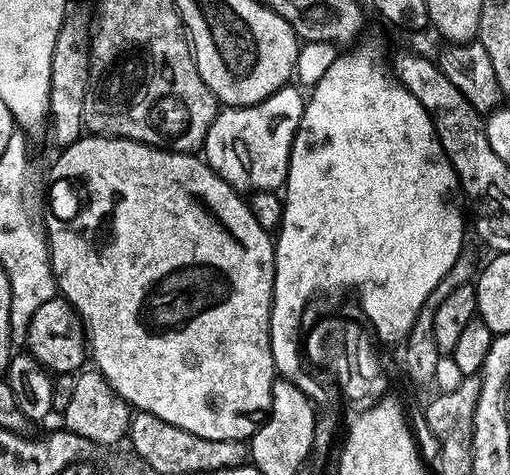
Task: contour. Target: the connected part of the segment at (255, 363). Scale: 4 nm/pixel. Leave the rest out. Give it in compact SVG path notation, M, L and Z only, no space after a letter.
M82 135L82 136L81 136L81 137L80 137L80 138L78 138L78 140L76 140L76 141L75 141L75 142L74 142L74 143L70 143L70 144L69 144L69 145L66 145L66 146L63 146L63 148L61 148L61 149L60 149L60 150L59 150L59 152L60 152L60 154L58 154L58 155L57 155L57 157L56 157L56 162L54 162L54 163L53 163L53 165L52 165L52 173L53 173L53 175L54 175L54 176L56 176L56 177L72 177L72 176L74 176L74 175L75 175L75 173L76 173L76 169L80 169L80 177L81 177L81 179L82 179L82 180L84 180L84 189L85 189L85 191L86 191L86 192L88 192L88 206L86 206L86 207L85 207L85 209L83 209L83 208L81 208L81 209L80 209L80 210L79 210L79 213L78 213L78 221L79 221L79 224L81 224L81 223L82 223L82 224L84 224L84 225L96 225L96 224L100 224L100 225L112 225L112 238L110 238L110 239L109 239L109 241L108 241L108 242L106 242L106 243L105 243L105 245L104 245L104 246L102 246L102 247L101 247L101 249L96 249L96 237L95 237L95 235L94 235L94 234L92 234L92 233L88 233L88 234L84 234L84 233L80 233L80 229L79 229L79 227L78 227L78 226L79 226L79 224L76 224L76 223L72 223L72 224L69 224L69 225L67 225L67 226L66 226L66 227L52 227L52 228L49 228L49 229L48 229L48 230L47 230L47 233L46 233L46 236L47 236L47 238L48 238L48 254L50 254L50 256L52 256L52 272L53 272L53 273L55 273L55 274L56 274L56 279L57 279L57 282L58 282L58 293L59 293L59 296L61 296L61 297L63 297L63 298L64 298L64 300L65 300L65 301L68 301L68 302L69 302L69 303L71 303L71 304L72 304L72 305L73 305L73 307L75 307L75 308L76 308L76 311L77 311L77 313L79 313L79 314L80 314L80 320L81 320L81 321L83 321L83 322L84 322L84 332L85 332L85 334L86 334L86 345L87 345L87 348L88 348L88 349L89 349L89 350L90 350L90 357L91 357L91 360L92 360L92 357L93 357L93 359L94 359L94 360L96 360L96 362L94 362L94 365L95 365L95 368L96 368L96 369L97 369L97 370L98 370L98 371L99 371L99 372L100 372L100 374L101 374L101 375L103 375L103 377L105 377L105 379L107 379L107 380L108 380L108 382L109 382L109 383L110 383L110 387L111 387L111 388L112 388L112 389L113 389L113 391L115 391L115 392L116 392L116 394L117 394L117 395L118 395L118 396L120 396L120 397L121 397L121 398L122 398L122 400L123 400L123 401L127 401L127 402L128 402L128 404L129 404L129 406L131 406L131 408L132 408L132 409L133 409L133 410L136 410L136 411L139 411L139 412L141 412L141 413L143 413L143 414L145 414L145 415L147 415L147 416L148 416L148 417L149 417L149 418L152 418L152 417L157 417L157 419L158 419L158 420L160 420L160 421L165 421L165 423L166 423L166 424L165 424L165 426L168 426L168 427L171 427L171 428L174 428L174 429L181 429L181 430L182 430L182 432L183 432L183 433L189 433L189 434L190 434L190 435L194 435L194 436L195 436L195 437L201 437L201 438L202 438L202 440L203 440L203 441L242 441L242 442L247 442L247 441L248 441L248 440L249 440L249 439L251 439L251 438L252 438L252 436L254 436L254 434L256 434L256 433L257 433L257 432L258 432L258 431L259 431L259 430L260 430L260 426L261 426L261 424L262 424L262 422L263 422L263 420L264 420L264 418L265 418L265 416L266 416L266 414L267 414L267 412L268 412L268 410L269 410L269 409L271 409L271 407L272 407L272 385L273 385L273 383L275 383L275 381L276 381L276 380L277 380L277 379L278 379L278 374L277 374L277 372L276 372L276 364L275 364L275 363L274 363L274 355L273 355L273 354L272 354L272 340L271 340L271 339L270 339L270 315L271 315L271 314L272 314L272 296L273 296L273 295L274 295L274 273L275 273L275 272L276 272L276 247L275 247L275 244L274 244L274 241L273 241L273 238L272 238L272 237L271 237L271 236L270 236L270 233L269 233L269 230L266 230L266 229L264 229L264 228L262 228L262 226L261 226L261 225L260 225L260 224L259 224L259 223L258 223L258 219L254 219L254 215L253 215L253 214L252 214L252 213L251 213L251 211L249 211L249 209L248 209L248 202L247 202L247 200L245 200L245 198L244 198L244 197L243 197L243 196L241 196L241 194L240 194L240 193L239 193L239 192L237 192L237 190L235 190L235 189L233 189L233 188L232 188L232 186L231 186L231 185L228 185L228 184L226 184L226 183L225 183L225 182L224 182L224 181L223 181L223 180L222 180L222 178L221 178L221 177L220 177L220 176L218 176L218 174L217 174L217 173L216 173L216 172L214 172L214 171L213 171L213 170L212 170L212 168L211 168L211 167L209 167L209 165L208 165L208 163L207 163L207 161L205 161L205 160L203 160L203 159L201 159L201 158L200 158L200 157L199 157L199 156L196 156L196 155L193 155L193 154L192 154L192 153L174 153L174 152L172 152L172 150L170 150L170 149L158 149L158 148L156 148L156 146L155 146L155 145L144 145L144 144L143 144L143 143L142 143L142 142L141 142L141 141L131 141L131 140L130 140L130 138L128 138L128 137L105 137L105 136L103 136L103 135Z

